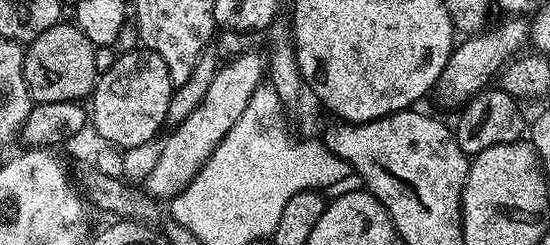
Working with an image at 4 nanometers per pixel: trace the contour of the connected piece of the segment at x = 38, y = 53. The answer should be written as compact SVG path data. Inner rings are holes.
M77 23L53 24L24 48L24 82L34 104L85 101L93 93L100 73L96 70L96 45L78 29Z

